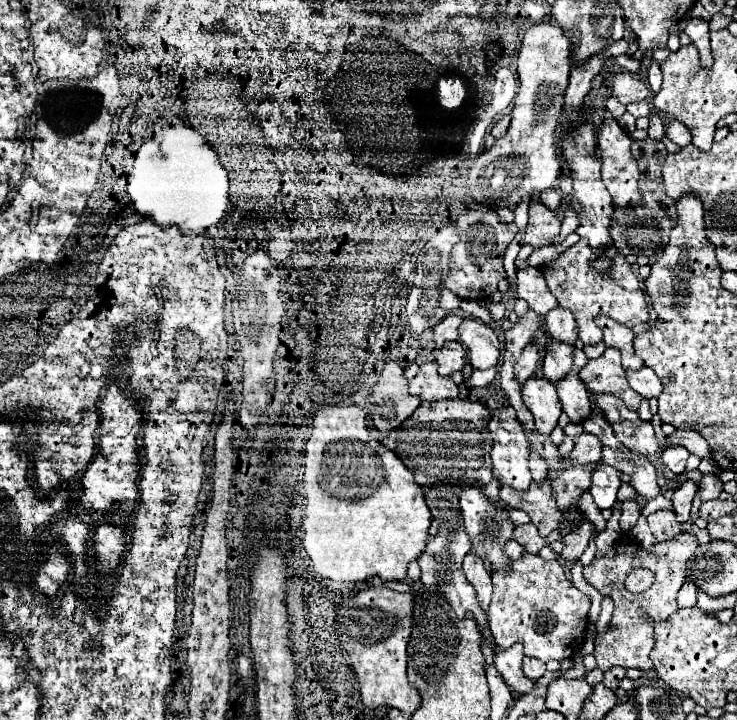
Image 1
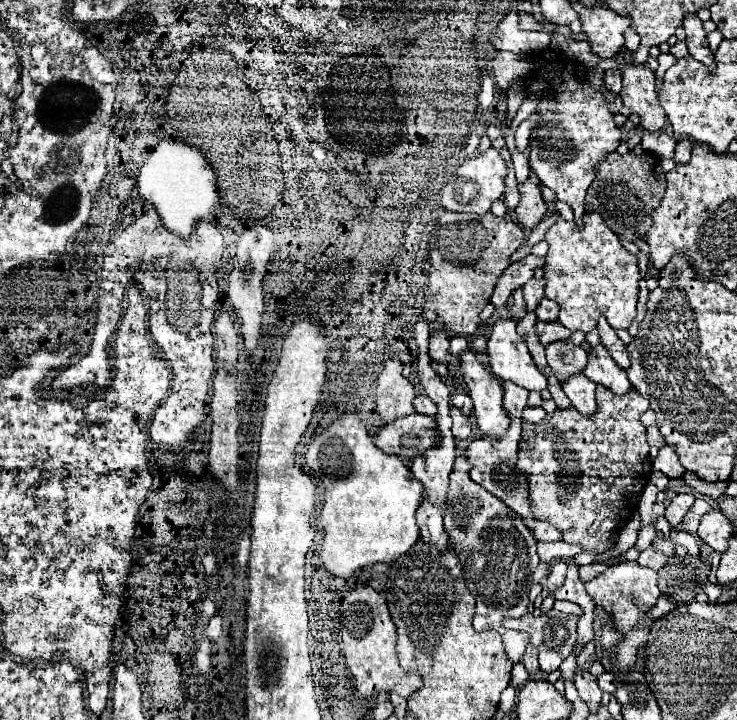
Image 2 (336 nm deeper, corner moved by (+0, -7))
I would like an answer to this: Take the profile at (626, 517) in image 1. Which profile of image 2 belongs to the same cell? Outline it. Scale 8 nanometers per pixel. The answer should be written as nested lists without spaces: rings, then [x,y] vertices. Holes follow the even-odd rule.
[[[626,560],[626,562],[620,562],[620,564],[612,564],[596,580],[586,582],[586,592],[592,596],[592,600],[598,606],[612,612],[612,616],[616,620],[616,626],[618,626],[618,632],[624,634],[636,624],[638,612],[648,610],[648,608],[652,608],[656,604],[656,600],[660,596],[658,572],[652,570],[652,568],[644,568],[638,562]]]

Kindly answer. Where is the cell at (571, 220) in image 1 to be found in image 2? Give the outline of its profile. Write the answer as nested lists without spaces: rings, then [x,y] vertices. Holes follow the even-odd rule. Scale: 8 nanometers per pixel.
[[[532,254],[524,256],[518,262],[512,262],[502,272],[502,276],[498,278],[498,284],[496,284],[494,294],[492,294],[492,304],[504,306],[508,302],[508,298],[512,296],[512,292],[518,286],[524,286],[534,276],[534,270],[542,268],[542,266],[544,266],[544,258],[538,258],[538,256],[532,256]]]

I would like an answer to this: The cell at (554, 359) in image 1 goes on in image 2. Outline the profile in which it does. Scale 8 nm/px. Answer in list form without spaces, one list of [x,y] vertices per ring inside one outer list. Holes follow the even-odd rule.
[[[536,322],[536,334],[542,346],[548,346],[558,340],[566,340],[570,336],[570,330],[564,328],[560,322]]]

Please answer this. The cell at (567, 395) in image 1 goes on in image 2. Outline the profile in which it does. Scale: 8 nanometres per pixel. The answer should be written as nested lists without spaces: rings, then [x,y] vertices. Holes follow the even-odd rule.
[[[560,340],[546,346],[546,360],[556,378],[560,382],[566,382],[570,376],[584,372],[588,356],[580,346],[574,346],[570,340]]]

